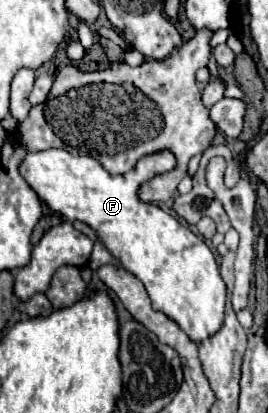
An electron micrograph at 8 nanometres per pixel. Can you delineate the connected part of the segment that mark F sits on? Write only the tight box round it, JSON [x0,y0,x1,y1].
[18,148,226,344]

